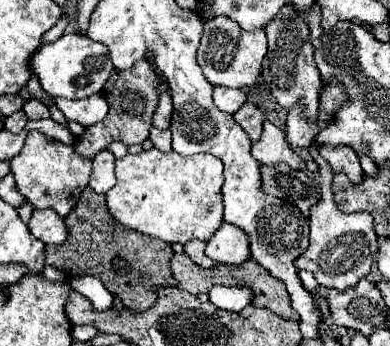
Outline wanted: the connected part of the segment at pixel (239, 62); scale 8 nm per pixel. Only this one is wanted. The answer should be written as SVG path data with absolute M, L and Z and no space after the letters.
M217 16L205 20L201 44L197 50L197 62L205 74L205 78L213 86L229 86L229 88L251 88L261 76L261 64L267 54L267 38L263 30L245 32L233 20L225 16Z

